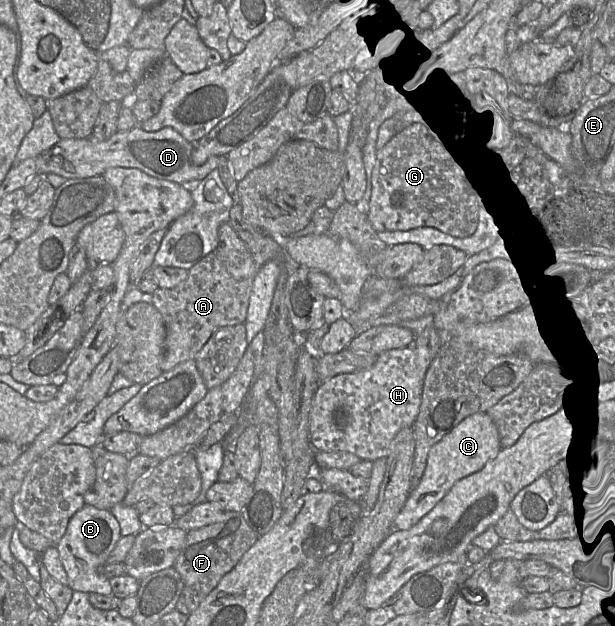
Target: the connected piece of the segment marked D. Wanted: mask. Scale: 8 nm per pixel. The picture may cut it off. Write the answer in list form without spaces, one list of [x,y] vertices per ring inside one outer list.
[[[136,126],[129,131],[117,132],[105,141],[90,137],[61,139],[36,158],[36,172],[40,176],[54,173],[68,180],[102,176],[108,168],[136,168],[151,177],[180,184],[191,192],[201,180],[217,169],[219,158],[212,156],[203,165],[195,166],[191,163],[193,148],[194,144],[171,127],[146,132]]]

